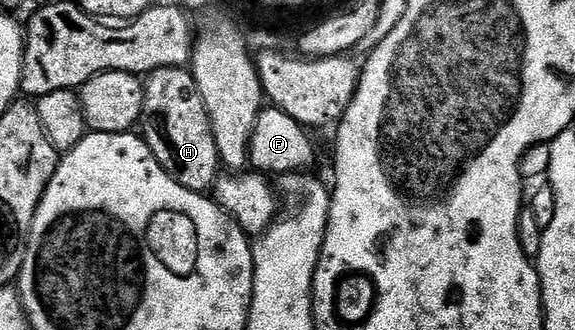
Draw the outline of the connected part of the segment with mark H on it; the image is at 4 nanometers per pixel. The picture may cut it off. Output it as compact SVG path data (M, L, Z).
M166 66L151 70L143 83L139 128L151 154L161 164L162 170L183 187L195 193L208 191L214 185L221 159L215 137L211 134L210 118L190 71Z

